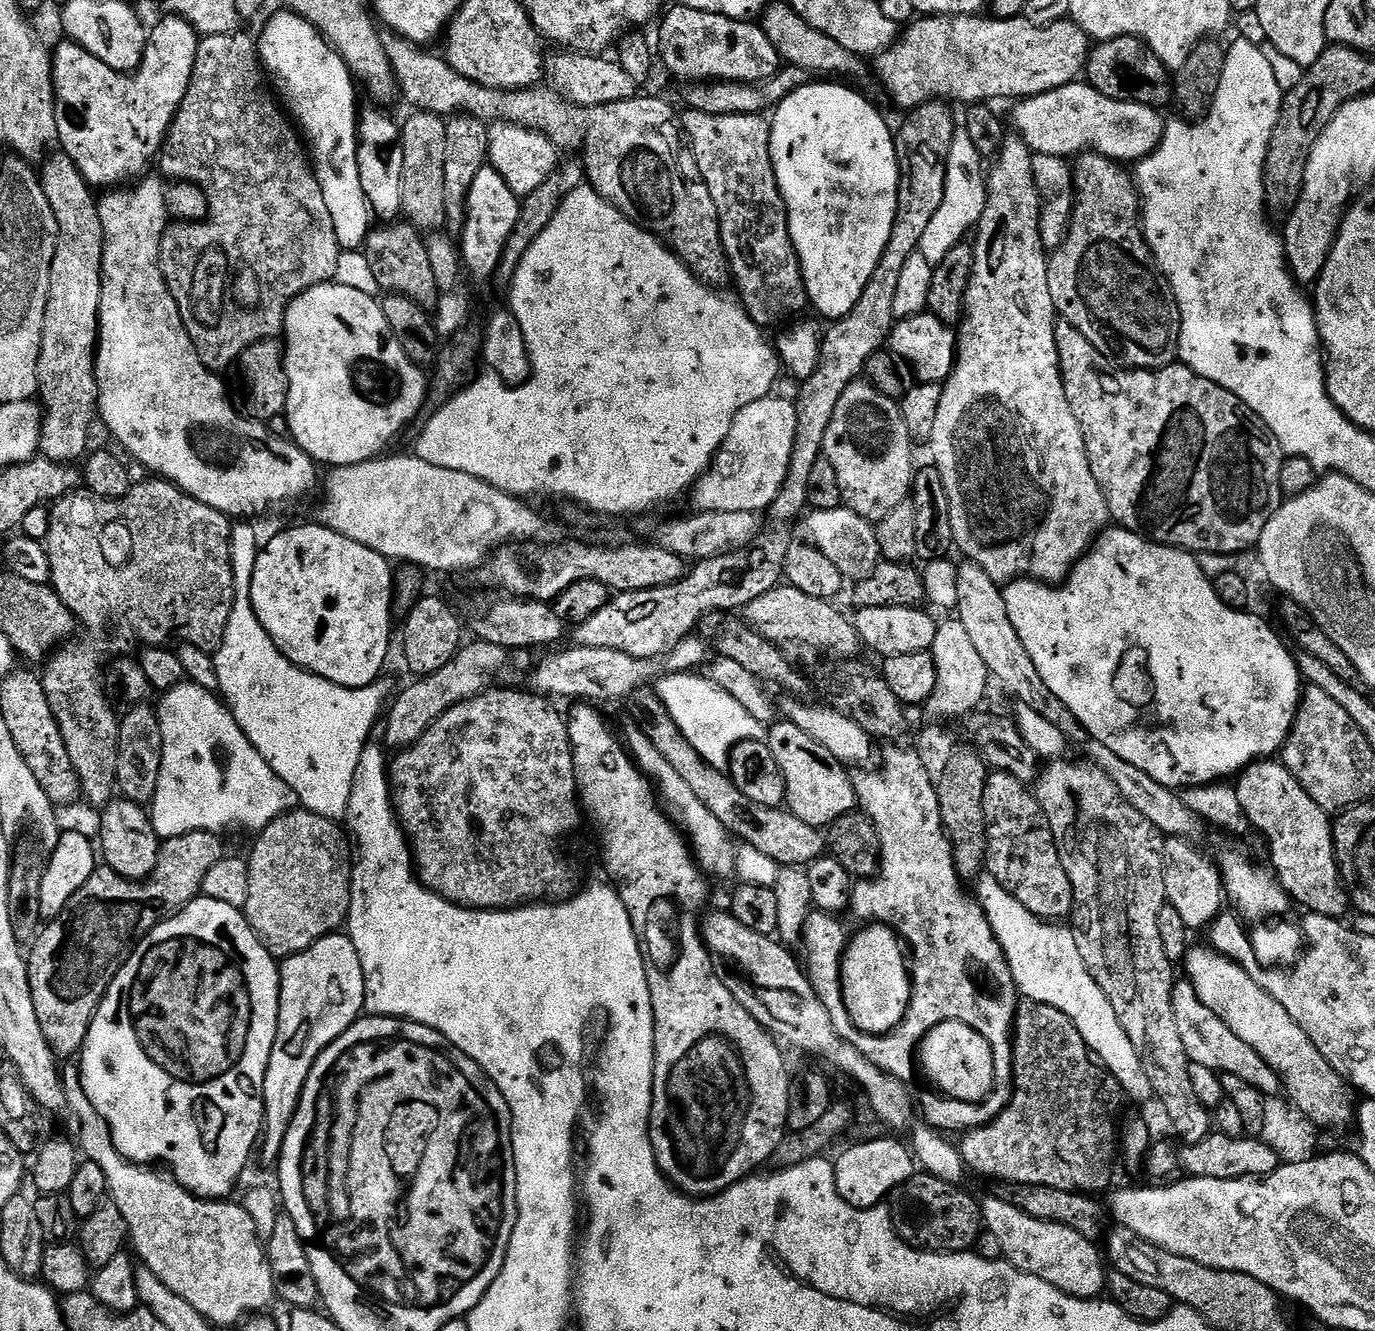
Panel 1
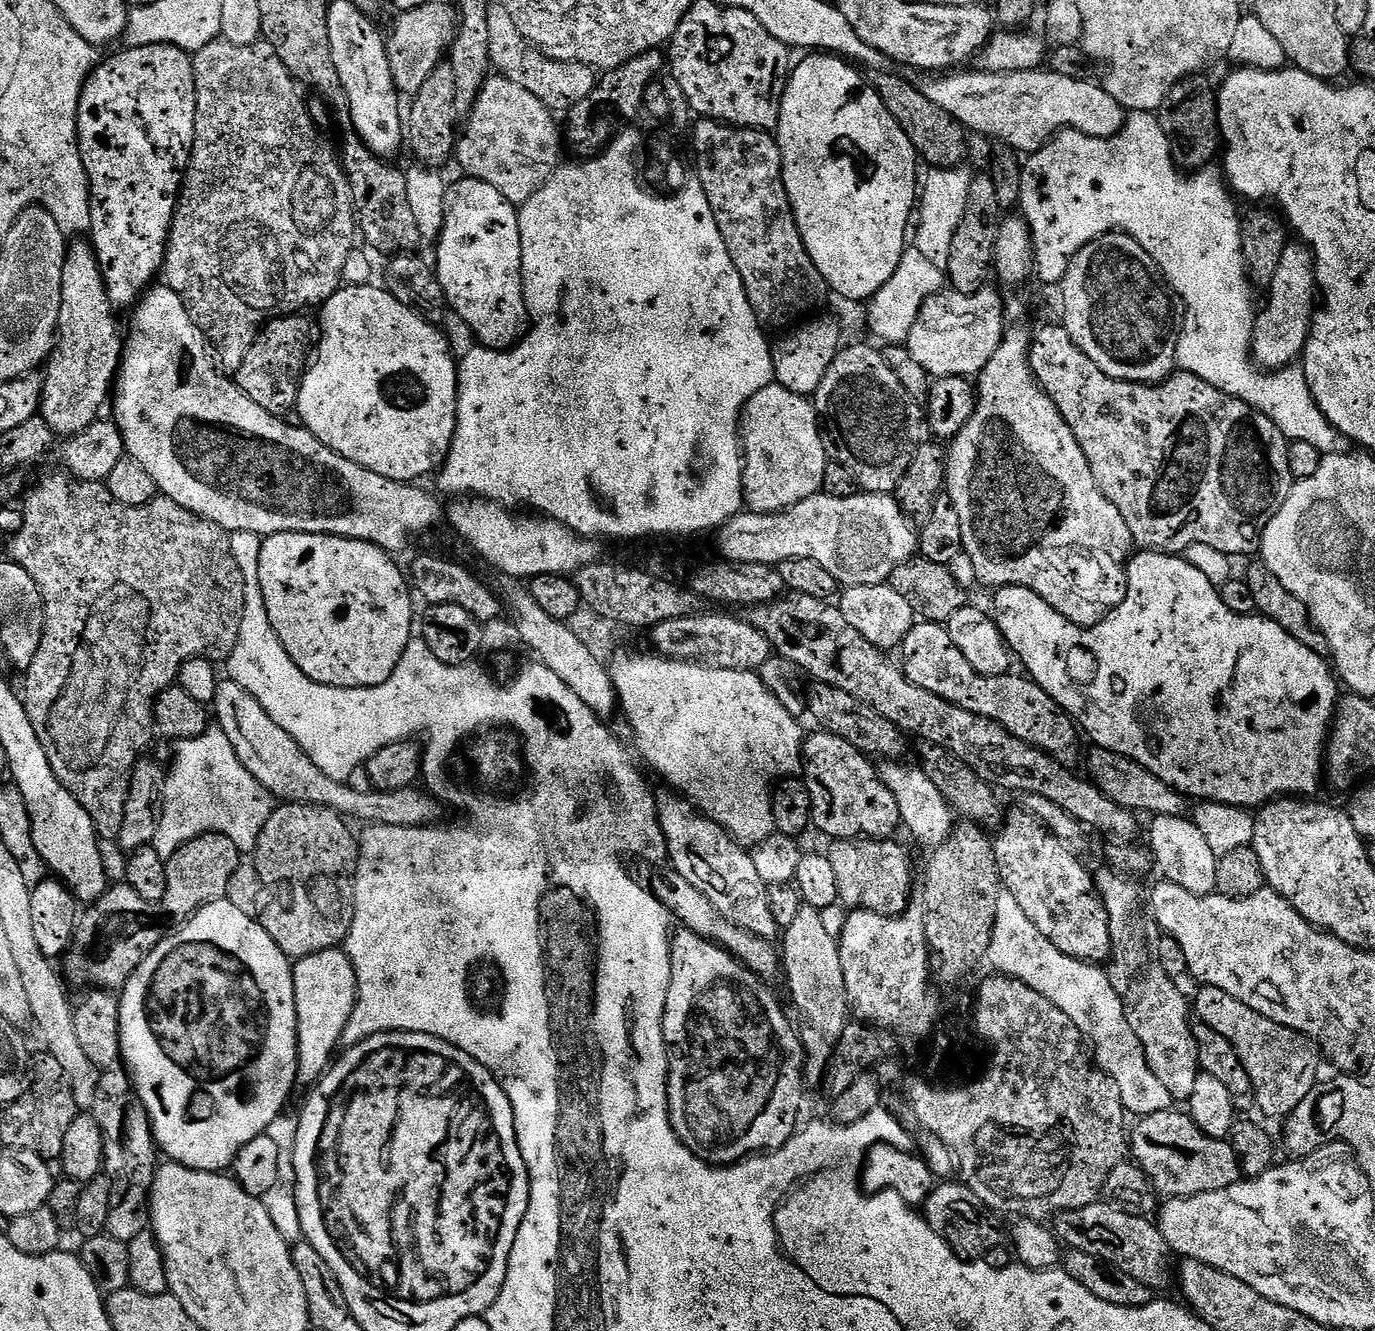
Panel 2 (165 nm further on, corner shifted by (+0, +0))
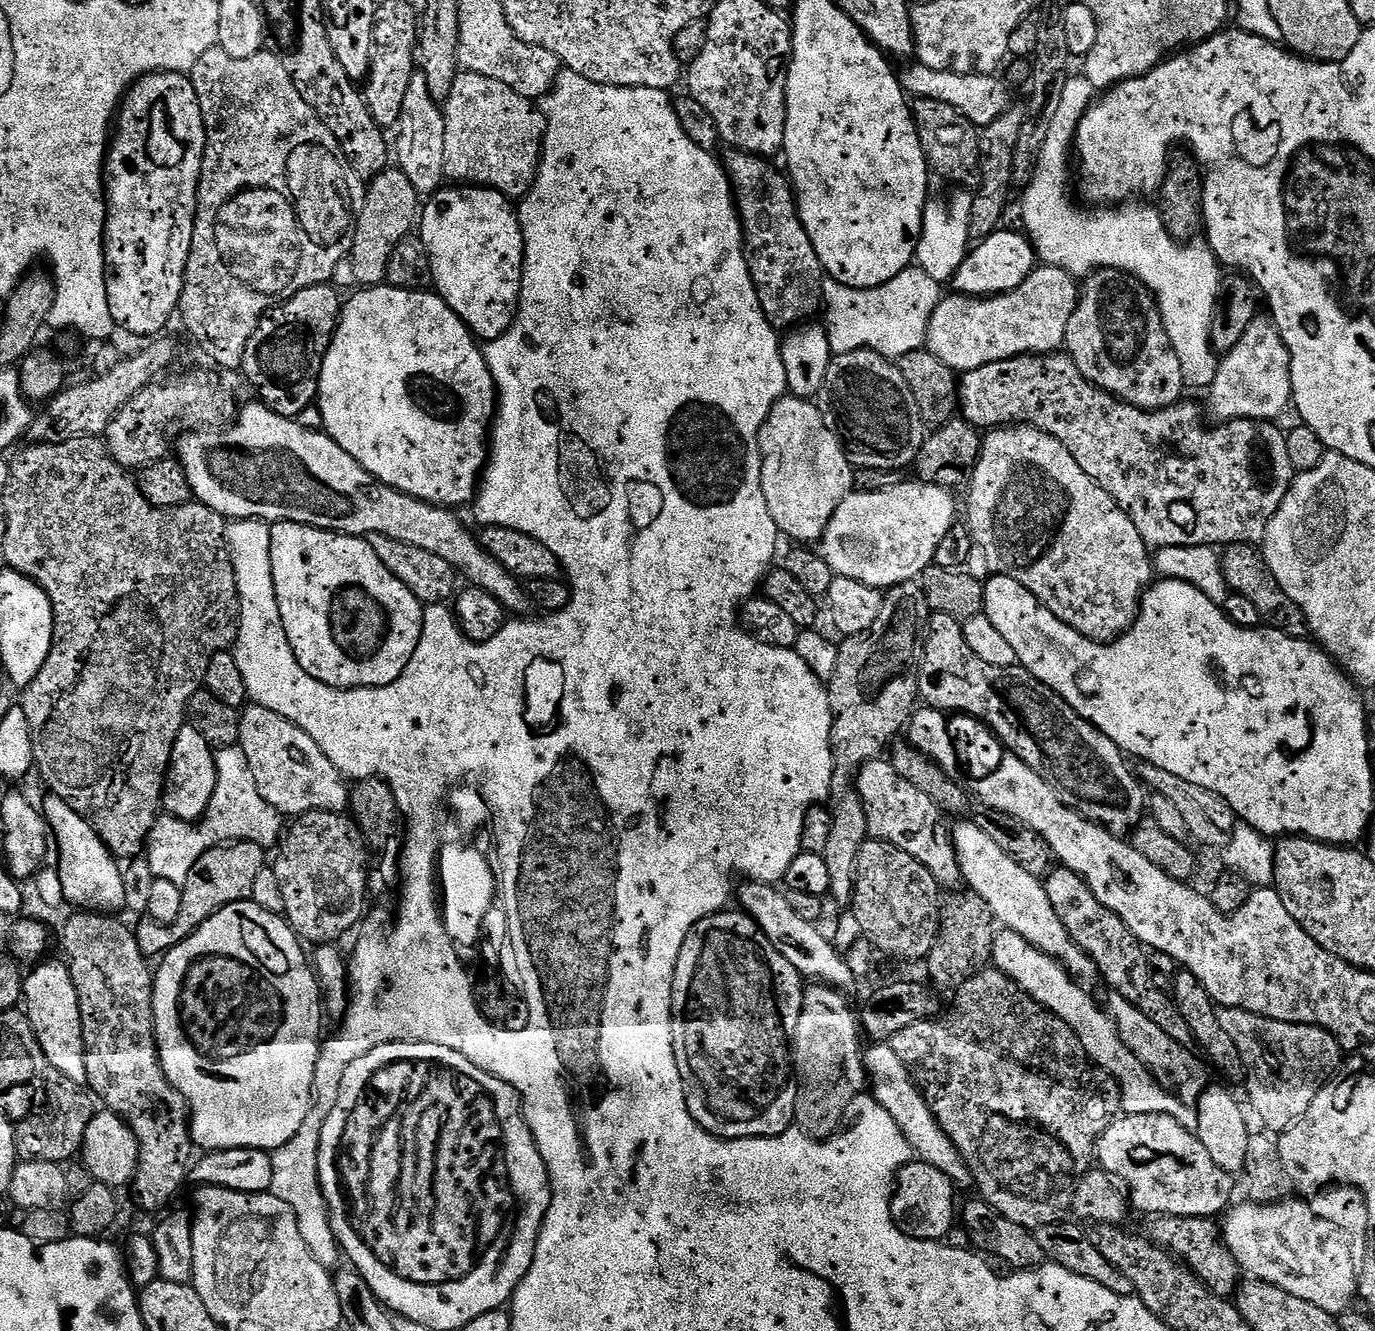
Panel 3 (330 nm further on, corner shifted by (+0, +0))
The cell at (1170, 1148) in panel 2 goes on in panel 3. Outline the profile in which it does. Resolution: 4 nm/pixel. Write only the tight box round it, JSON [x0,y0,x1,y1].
[1095,1114,1237,1218]

